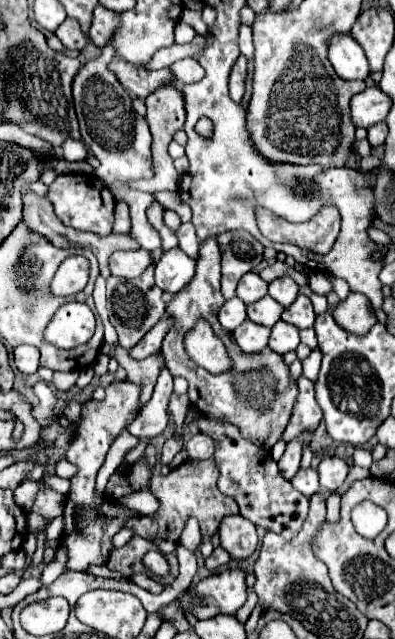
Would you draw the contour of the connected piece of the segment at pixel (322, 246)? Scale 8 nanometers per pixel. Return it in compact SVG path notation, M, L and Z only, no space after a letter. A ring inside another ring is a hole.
M324 206L316 216L302 224L278 218L264 208L256 212L256 218L260 232L268 240L294 244L316 254L326 254L328 250L332 250L340 232L340 214L334 206Z

